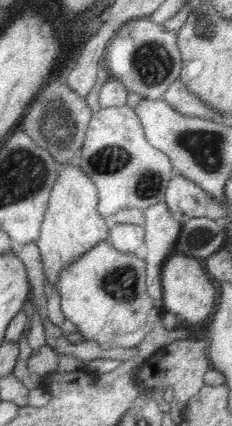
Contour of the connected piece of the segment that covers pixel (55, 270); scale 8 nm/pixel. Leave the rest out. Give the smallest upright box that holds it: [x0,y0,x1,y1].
[36,162,110,290]

